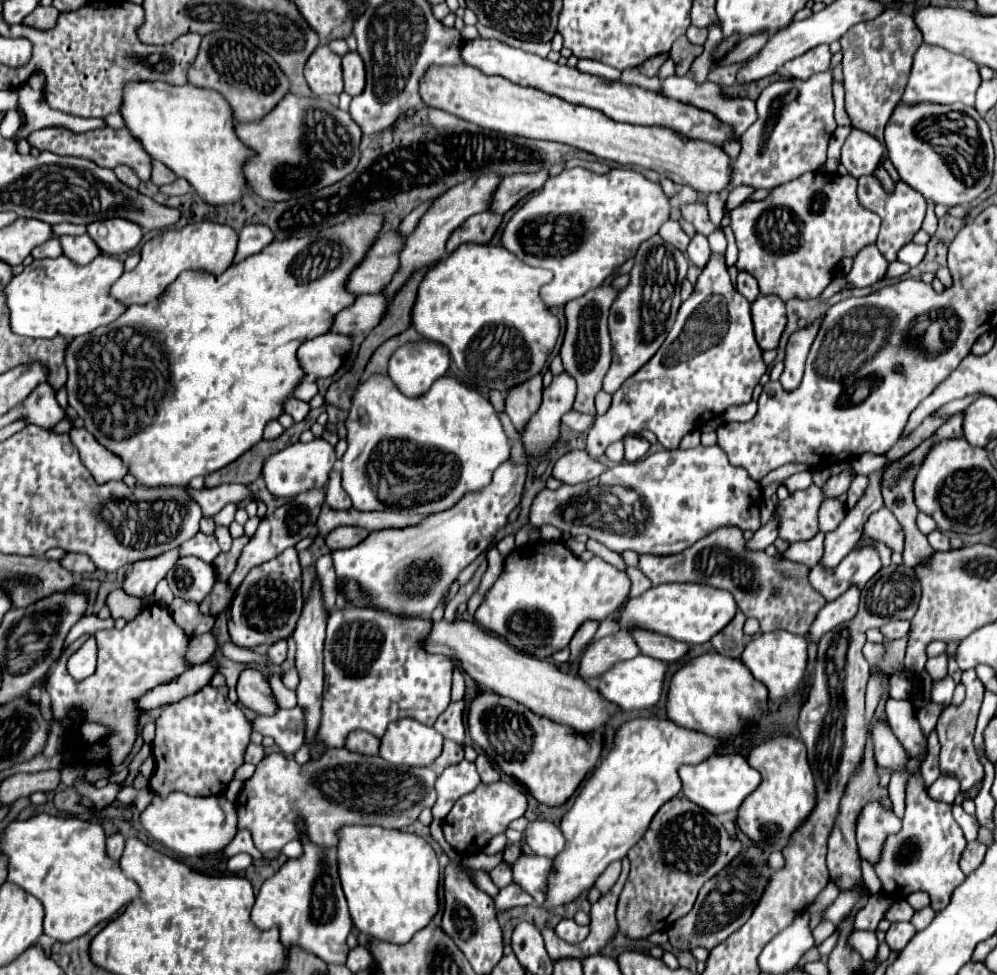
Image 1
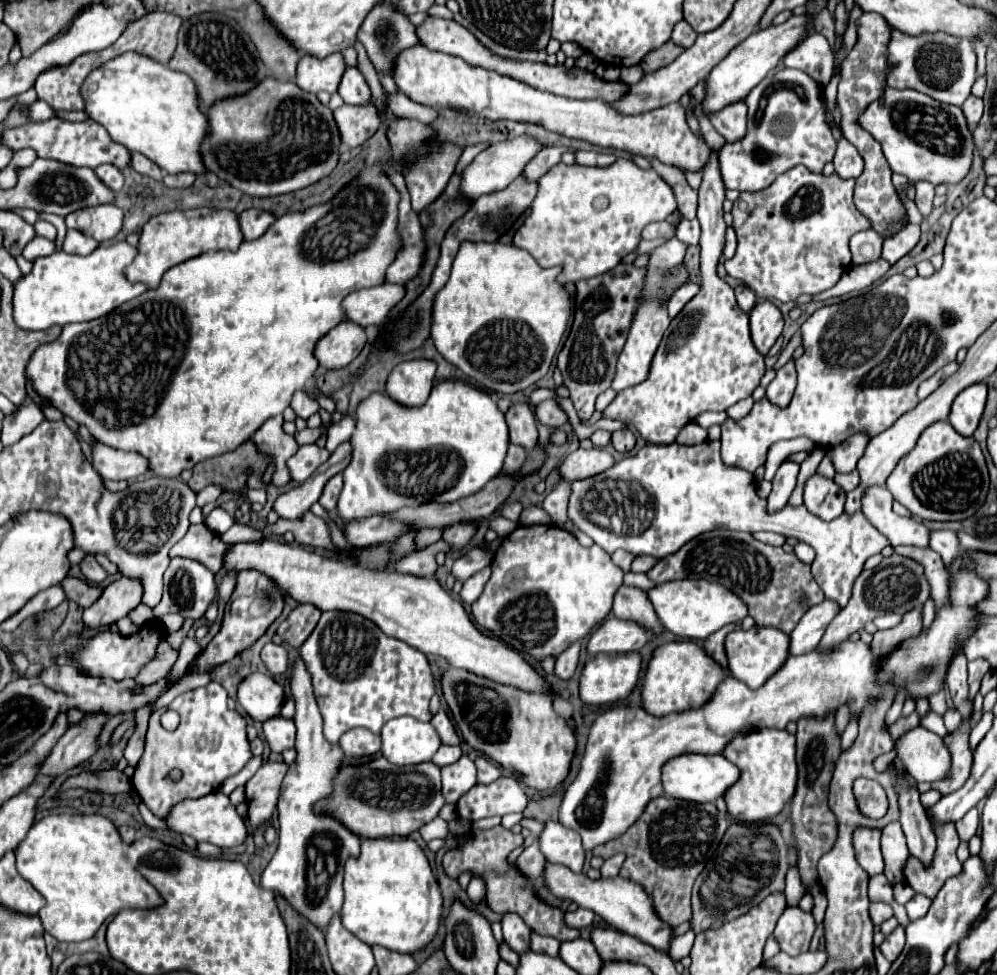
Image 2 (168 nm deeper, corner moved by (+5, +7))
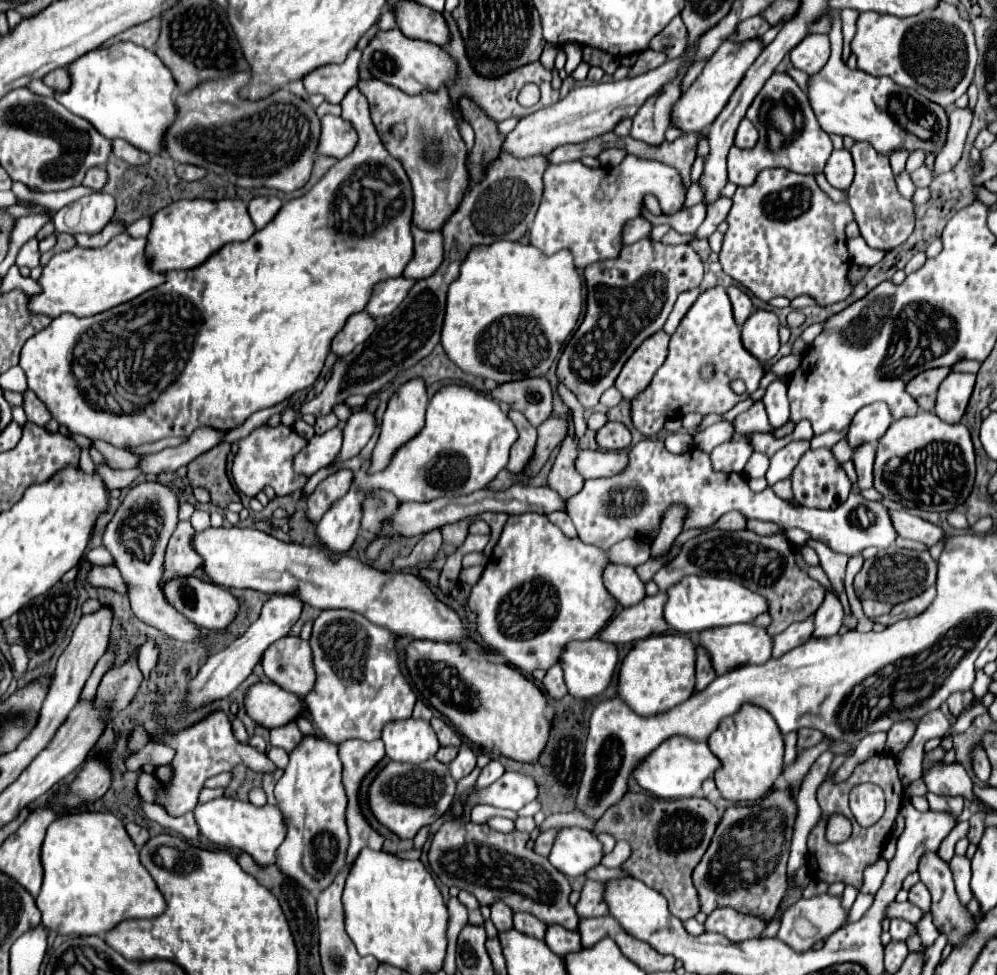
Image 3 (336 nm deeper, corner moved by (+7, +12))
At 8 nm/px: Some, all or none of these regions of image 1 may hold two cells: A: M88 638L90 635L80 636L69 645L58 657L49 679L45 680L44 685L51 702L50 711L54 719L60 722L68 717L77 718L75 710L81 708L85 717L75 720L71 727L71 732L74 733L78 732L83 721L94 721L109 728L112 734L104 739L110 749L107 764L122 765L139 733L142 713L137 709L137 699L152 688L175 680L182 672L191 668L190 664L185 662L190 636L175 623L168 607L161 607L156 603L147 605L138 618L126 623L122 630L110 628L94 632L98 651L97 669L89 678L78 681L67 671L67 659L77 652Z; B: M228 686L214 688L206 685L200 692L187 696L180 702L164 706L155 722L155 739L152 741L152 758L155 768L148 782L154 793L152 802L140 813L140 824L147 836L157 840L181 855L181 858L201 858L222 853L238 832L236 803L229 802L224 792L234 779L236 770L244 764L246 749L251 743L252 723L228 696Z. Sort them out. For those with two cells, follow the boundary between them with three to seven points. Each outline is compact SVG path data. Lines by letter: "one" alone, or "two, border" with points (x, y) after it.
A: one
B: two, border (154, 795), (158, 794), (164, 798), (174, 791), (182, 791), (195, 796), (223, 795)

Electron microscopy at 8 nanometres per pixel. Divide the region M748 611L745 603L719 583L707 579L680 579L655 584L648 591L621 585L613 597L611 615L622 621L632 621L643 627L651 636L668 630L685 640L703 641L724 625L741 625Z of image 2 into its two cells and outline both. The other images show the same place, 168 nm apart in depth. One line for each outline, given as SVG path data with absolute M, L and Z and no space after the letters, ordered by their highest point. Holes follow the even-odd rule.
M707 579L666 581L655 584L645 592L663 628L685 640L701 642L724 625L731 623L741 625L748 614L747 606L736 594L723 585L711 583Z
M621 585L613 597L611 615L622 621L632 621L643 627L651 636L660 635L665 629L654 612L646 592L637 587Z

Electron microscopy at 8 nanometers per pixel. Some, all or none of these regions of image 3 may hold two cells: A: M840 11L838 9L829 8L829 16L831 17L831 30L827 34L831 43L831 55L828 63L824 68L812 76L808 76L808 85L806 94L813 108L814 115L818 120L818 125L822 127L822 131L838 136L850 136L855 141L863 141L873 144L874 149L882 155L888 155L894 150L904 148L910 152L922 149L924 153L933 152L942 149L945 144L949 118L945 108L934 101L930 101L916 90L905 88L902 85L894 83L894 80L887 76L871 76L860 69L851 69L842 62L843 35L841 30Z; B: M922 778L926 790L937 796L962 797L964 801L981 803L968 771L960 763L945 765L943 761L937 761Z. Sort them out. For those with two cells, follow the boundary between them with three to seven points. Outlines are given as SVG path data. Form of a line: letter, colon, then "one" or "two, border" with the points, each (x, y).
A: one
B: one

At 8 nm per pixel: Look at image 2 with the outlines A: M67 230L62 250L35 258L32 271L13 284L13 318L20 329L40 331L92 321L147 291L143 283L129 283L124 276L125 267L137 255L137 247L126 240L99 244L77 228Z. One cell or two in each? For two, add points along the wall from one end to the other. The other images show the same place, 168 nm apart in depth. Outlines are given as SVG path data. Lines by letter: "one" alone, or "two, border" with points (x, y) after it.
A: two, border (99, 246), (85, 255), (68, 253), (62, 250)

